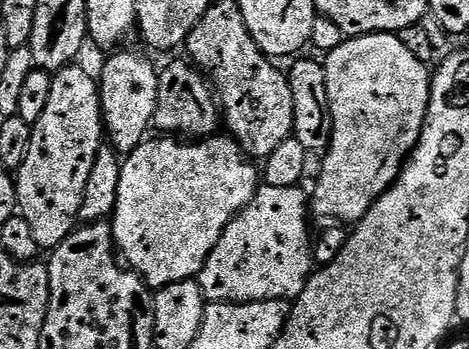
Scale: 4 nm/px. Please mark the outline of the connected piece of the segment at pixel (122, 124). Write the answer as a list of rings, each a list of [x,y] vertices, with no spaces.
[[[124,51],[105,56],[108,58],[105,59],[100,73],[98,72],[98,84],[107,144],[117,153],[127,155],[146,140],[153,128],[154,107],[158,107],[160,74],[157,66],[152,66],[142,54],[120,52]]]

